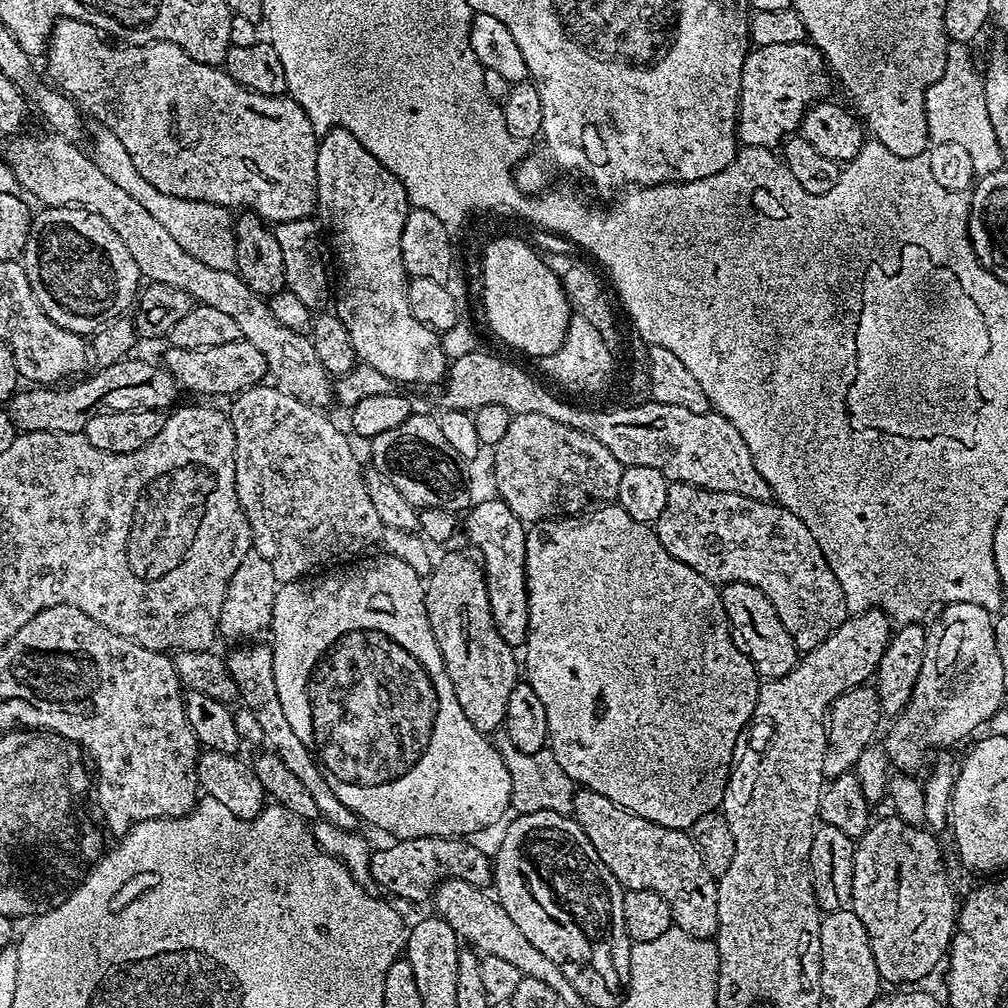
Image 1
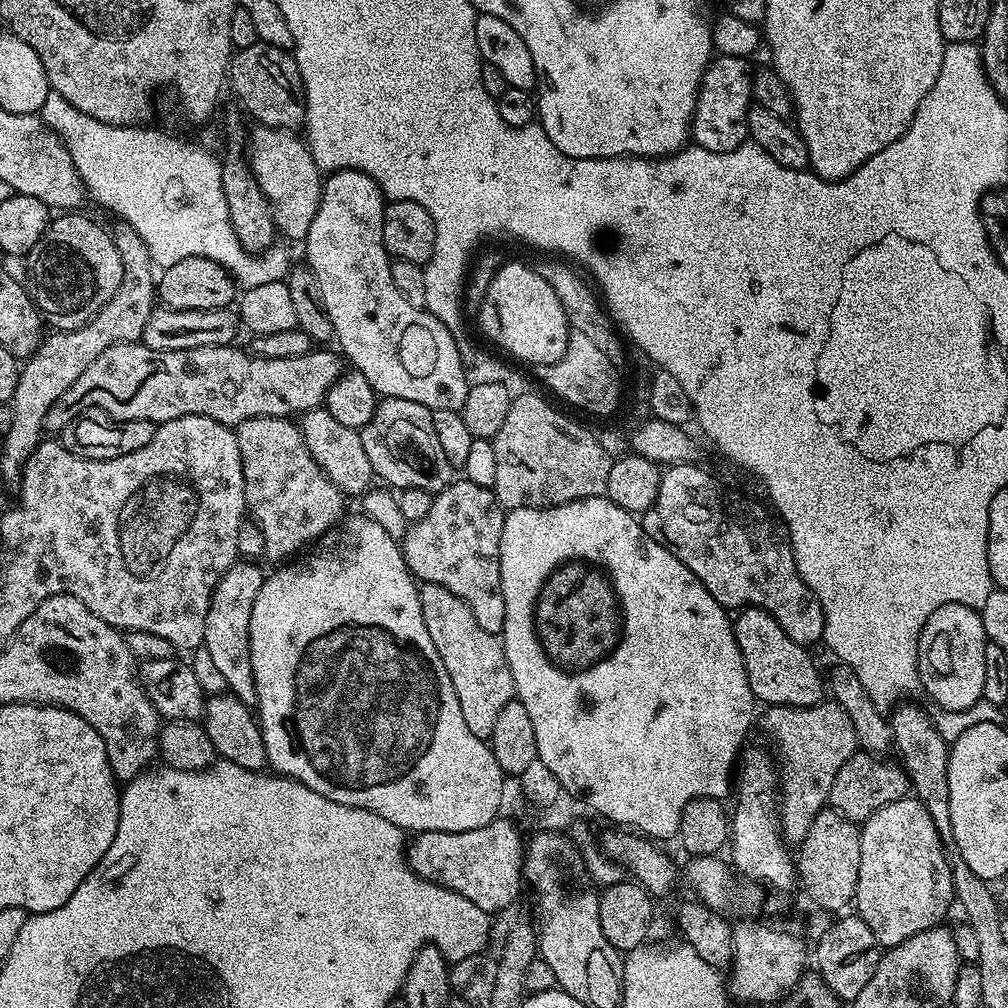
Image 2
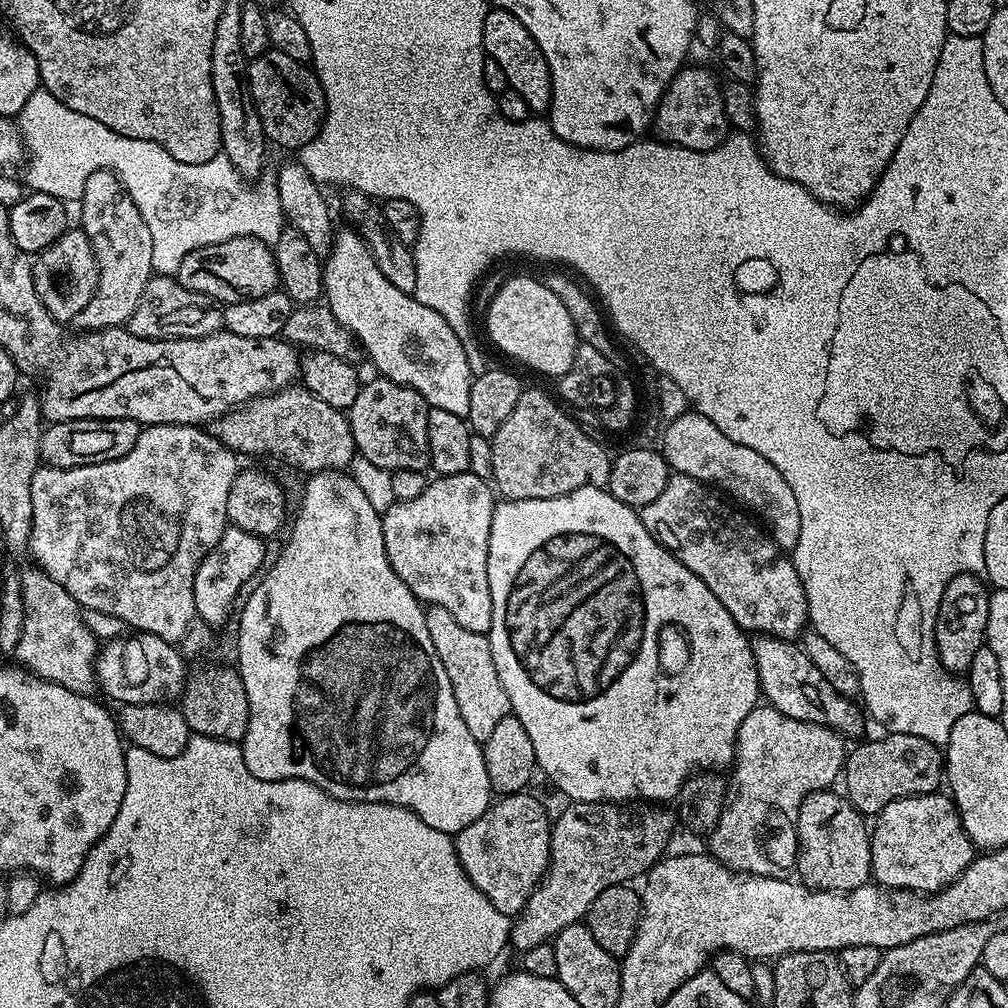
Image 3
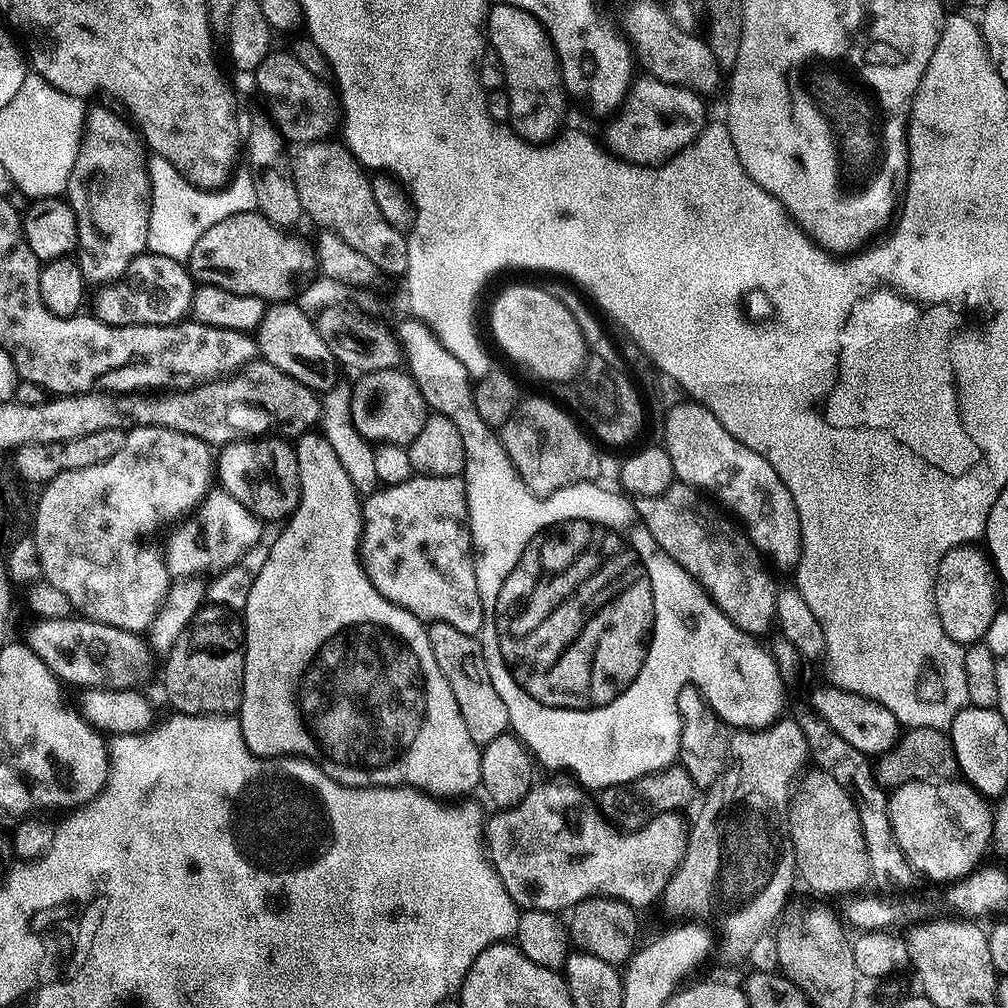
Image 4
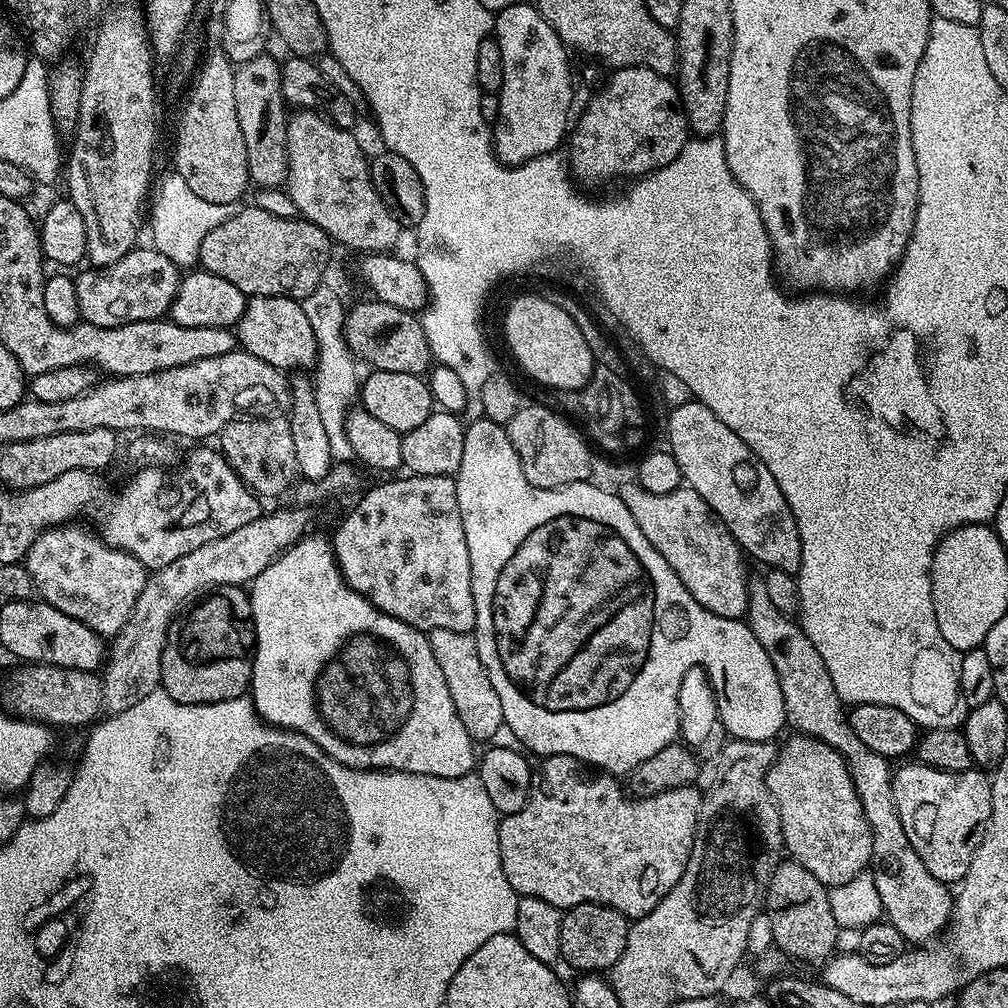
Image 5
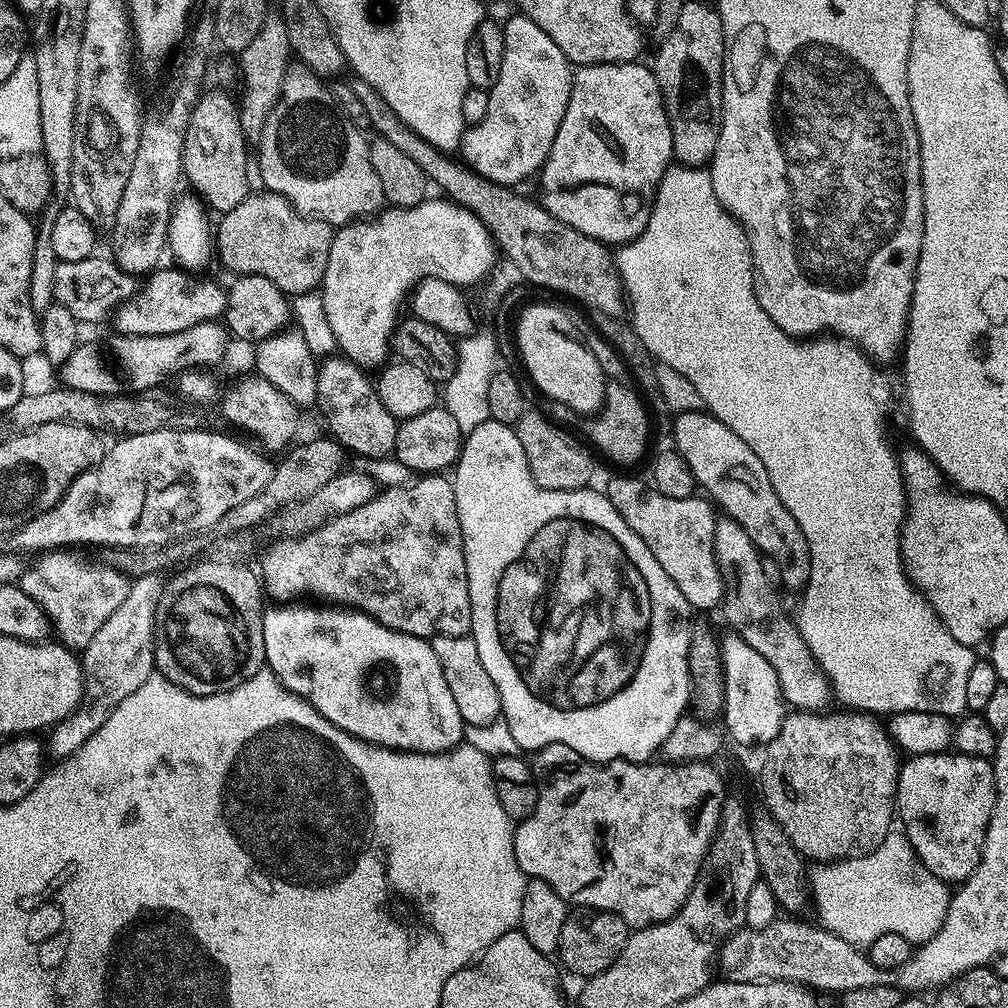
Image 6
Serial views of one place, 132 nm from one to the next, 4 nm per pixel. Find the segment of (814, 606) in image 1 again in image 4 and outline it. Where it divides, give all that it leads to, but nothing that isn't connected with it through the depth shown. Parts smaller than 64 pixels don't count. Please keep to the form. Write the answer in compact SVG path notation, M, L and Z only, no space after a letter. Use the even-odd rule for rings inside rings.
M674 482L654 498L637 499L636 513L646 530L650 530L654 542L704 587L718 610L722 610L738 630L764 638L776 623L778 583L768 573L769 565L747 535L719 507L711 508L700 496L691 484Z

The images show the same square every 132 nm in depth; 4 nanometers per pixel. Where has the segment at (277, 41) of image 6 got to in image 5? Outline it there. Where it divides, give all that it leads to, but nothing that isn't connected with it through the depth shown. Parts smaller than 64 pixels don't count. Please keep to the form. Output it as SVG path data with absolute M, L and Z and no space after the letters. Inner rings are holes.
M261 54L234 71L234 107L242 130L242 142L246 142L248 178L260 188L276 188L279 184L281 187L288 179L285 130L289 113L280 85L281 61L268 55Z

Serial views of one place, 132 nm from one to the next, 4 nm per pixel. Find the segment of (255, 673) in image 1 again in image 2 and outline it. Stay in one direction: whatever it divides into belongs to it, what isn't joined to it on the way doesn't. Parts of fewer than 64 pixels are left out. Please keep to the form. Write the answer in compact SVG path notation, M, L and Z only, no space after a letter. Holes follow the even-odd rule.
M240 558L220 575L220 580L212 589L210 610L206 614L206 634L202 645L203 651L208 651L208 660L216 667L217 674L228 683L227 691L249 706L255 705L256 702L256 683L250 662L250 612L254 610L254 598L258 598L258 590L262 590L266 579L266 572L263 572L260 566L259 563Z

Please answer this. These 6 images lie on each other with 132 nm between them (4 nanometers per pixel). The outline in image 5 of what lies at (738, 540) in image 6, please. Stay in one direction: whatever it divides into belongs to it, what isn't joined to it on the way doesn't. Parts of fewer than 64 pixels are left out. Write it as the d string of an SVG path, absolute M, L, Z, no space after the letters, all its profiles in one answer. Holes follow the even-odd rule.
M756 578L749 583L746 623L754 638L762 642L762 650L770 654L770 662L774 662L778 686L782 686L787 727L826 742L826 746L842 754L846 762L854 790L862 802L862 814L866 814L866 822L870 826L870 875L874 878L874 886L878 890L880 906L887 923L894 925L909 945L924 946L935 941L952 919L954 892L949 885L934 878L930 870L926 870L922 858L918 858L914 846L910 846L910 838L906 838L906 830L902 826L902 818L898 818L898 806L894 802L894 768L893 765L888 765L891 764L889 757L870 750L870 746L866 746L866 742L862 742L862 738L854 734L854 730L848 725L846 705L840 699L838 690L834 690L834 682L830 682L830 670L826 670L822 654L814 650L814 642L810 642L799 623L793 617L782 614L782 610L777 610L774 602L770 602L763 579Z

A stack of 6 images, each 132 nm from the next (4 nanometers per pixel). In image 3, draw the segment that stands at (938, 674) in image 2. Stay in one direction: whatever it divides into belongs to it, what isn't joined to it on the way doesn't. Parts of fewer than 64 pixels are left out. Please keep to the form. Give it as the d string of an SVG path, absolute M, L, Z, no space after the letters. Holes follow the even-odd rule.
M976 574L954 577L942 594L940 613L936 619L936 652L940 655L940 665L953 674L967 673L970 658L974 658L974 654L978 654L985 643L989 595L985 581Z

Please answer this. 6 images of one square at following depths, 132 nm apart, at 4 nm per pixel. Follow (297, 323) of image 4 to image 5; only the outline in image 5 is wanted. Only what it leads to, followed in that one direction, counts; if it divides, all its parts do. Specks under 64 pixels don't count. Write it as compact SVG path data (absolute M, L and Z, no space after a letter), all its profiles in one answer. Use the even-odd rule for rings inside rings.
M288 296L251 297L234 331L243 351L254 354L254 358L262 358L262 362L270 362L275 368L308 370L317 361L313 327L306 318L301 301L291 300Z

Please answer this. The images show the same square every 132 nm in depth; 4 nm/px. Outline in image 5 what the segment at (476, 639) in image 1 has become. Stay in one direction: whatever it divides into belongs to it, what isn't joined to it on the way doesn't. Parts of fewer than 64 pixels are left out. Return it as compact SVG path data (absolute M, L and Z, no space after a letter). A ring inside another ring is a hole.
M434 630L427 633L427 637L434 662L438 662L442 678L446 678L446 690L450 690L454 710L458 710L458 718L462 718L462 726L466 726L466 734L470 734L473 742L489 742L498 726L505 722L502 702L494 691L494 682L490 682L490 674L486 674L486 666L482 666L475 635L458 630Z

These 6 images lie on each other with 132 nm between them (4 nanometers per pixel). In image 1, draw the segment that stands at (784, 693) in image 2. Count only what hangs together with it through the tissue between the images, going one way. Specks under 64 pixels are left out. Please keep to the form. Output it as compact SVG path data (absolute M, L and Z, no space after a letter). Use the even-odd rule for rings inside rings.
M734 582L723 585L719 589L719 594L726 628L732 631L730 642L752 663L757 677L773 680L786 675L796 665L798 651L790 634L780 624L774 606L767 600L762 590L746 582Z

